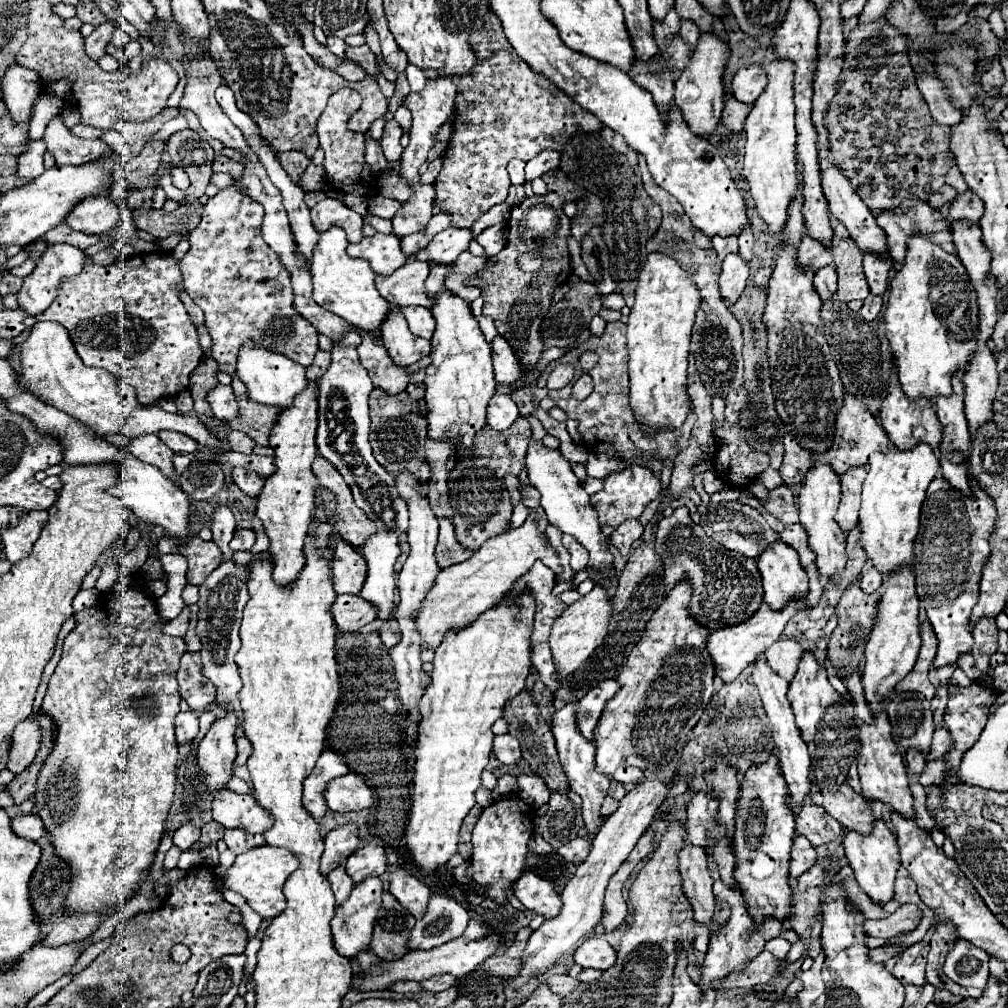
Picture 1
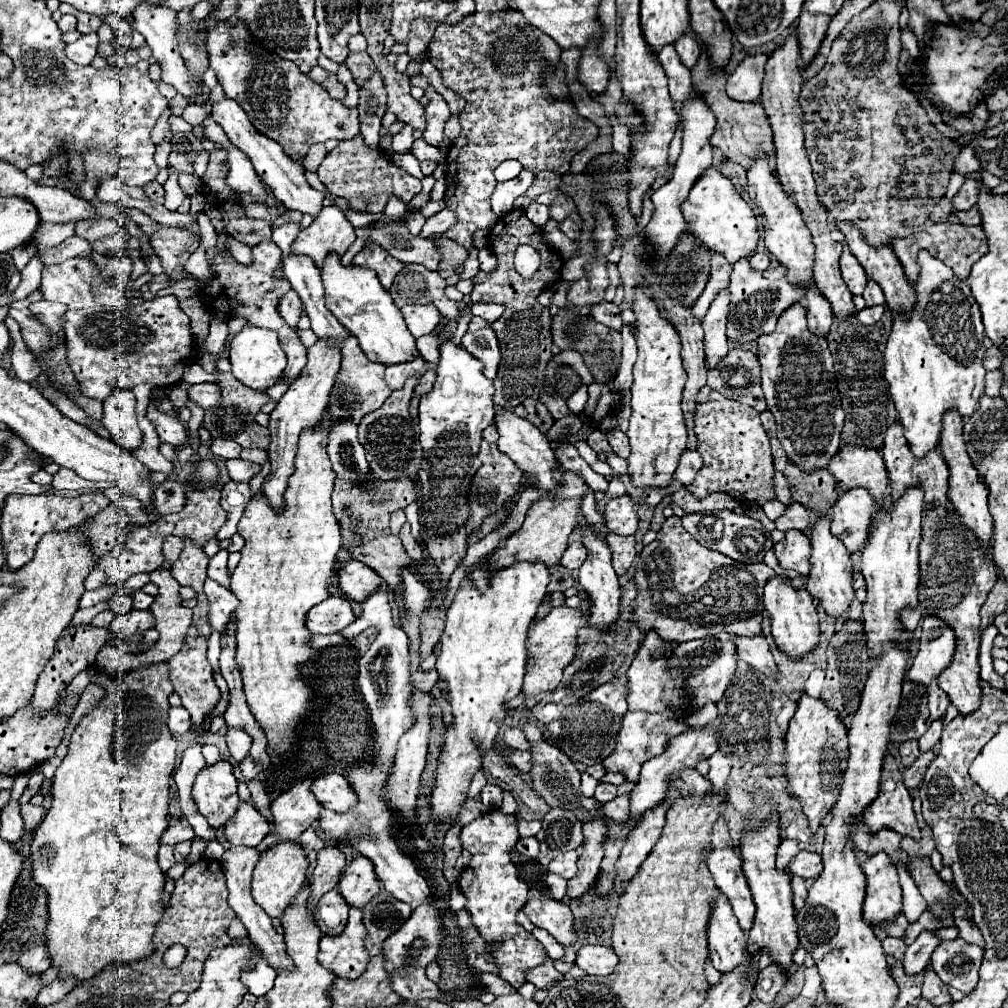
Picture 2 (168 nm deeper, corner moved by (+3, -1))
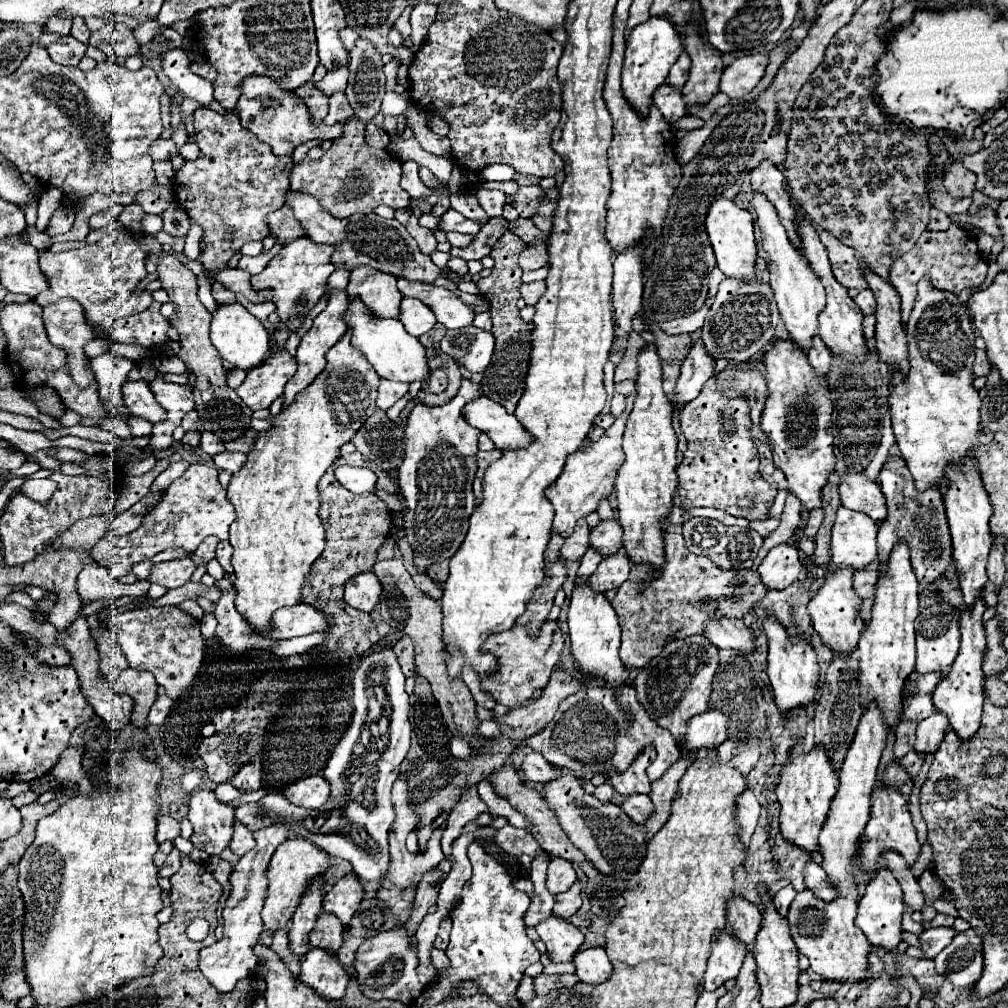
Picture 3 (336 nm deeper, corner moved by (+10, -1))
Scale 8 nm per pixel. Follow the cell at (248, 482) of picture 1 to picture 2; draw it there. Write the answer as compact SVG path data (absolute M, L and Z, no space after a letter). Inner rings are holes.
M233 459L233 461L227 461L225 465L229 471L229 477L237 483L247 483L261 471L261 465L251 463L251 461L243 461L243 459Z

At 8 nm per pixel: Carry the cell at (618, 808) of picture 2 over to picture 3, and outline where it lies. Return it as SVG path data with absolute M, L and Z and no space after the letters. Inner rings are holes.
M636 795L636 797L628 797L624 803L622 803L622 809L624 813L638 825L642 825L652 813L654 813L654 805L650 801L648 795Z

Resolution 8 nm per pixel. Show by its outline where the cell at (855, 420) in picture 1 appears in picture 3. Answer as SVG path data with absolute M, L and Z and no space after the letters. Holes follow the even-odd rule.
M846 473L840 477L842 505L866 513L876 525L886 519L886 499L876 481L868 481L864 473Z

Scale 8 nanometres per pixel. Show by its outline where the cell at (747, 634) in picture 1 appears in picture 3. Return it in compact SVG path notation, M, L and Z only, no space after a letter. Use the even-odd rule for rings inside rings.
M692 635L686 639L670 641L658 657L654 657L636 675L636 697L646 713L664 729L672 733L676 743L686 733L686 721L708 709L712 693L712 679L718 669L718 649L704 637Z

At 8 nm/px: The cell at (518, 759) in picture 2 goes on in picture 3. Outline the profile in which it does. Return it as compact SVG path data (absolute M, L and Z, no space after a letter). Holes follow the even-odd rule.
M528 753L524 757L522 773L526 775L526 779L538 781L538 783L554 781L560 775L560 771L552 763L548 763L544 757L540 757L540 753Z

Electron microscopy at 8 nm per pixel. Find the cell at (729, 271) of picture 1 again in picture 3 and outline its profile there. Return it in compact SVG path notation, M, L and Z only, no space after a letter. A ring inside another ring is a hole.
M696 341L682 363L682 373L674 387L676 393L676 399L672 401L674 411L680 411L688 401L698 397L702 385L714 375L714 365L716 361L712 361L712 357L704 353L702 341Z

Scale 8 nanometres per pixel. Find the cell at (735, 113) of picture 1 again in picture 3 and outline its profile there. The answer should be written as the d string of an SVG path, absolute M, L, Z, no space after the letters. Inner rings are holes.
M764 161L764 165L756 167L750 173L750 177L752 177L752 189L756 193L762 193L776 207L780 223L784 225L790 243L796 249L802 249L800 235L798 235L798 229L796 229L798 213L796 213L796 209L794 209L794 205L792 205L792 201L788 197L788 191L784 189L782 171L776 165L768 165L768 161Z

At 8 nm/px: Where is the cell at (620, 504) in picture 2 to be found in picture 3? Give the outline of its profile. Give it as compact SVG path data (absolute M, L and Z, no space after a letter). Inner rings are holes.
M600 521L600 525L590 533L590 547L600 551L604 557L618 553L622 545L620 545L620 527L616 525L616 521Z

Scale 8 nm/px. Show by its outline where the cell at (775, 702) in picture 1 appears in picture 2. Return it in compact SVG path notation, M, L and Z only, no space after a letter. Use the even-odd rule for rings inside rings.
M763 635L739 637L737 653L739 653L739 659L747 661L755 671L759 671L767 677L777 675L777 665L773 661L773 655L769 653L769 645L767 645Z

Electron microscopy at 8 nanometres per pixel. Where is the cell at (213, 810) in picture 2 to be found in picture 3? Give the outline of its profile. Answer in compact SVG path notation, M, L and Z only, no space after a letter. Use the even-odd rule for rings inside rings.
M196 791L190 799L188 821L194 827L190 841L208 855L220 855L232 839L232 807L216 801L214 791Z

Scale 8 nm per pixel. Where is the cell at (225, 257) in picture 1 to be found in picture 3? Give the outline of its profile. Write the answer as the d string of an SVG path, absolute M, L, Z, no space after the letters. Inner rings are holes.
M288 351L272 355L262 365L254 367L244 383L236 389L238 397L252 409L268 409L272 401L282 395L284 385L296 373L296 359L288 355Z

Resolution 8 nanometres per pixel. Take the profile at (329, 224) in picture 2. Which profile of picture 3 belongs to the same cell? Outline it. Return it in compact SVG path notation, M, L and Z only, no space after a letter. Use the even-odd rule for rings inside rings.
M300 237L294 243L286 245L280 249L276 257L270 259L266 269L258 275L252 275L250 283L256 293L260 291L272 291L272 297L268 299L270 303L276 305L276 313L280 321L284 323L282 327L272 329L272 341L270 341L270 355L276 353L276 349L286 349L286 341L290 333L302 327L304 319L308 317L310 309L320 301L320 297L328 289L328 277L334 273L334 265L330 263L332 247L330 245L316 245L310 237Z

